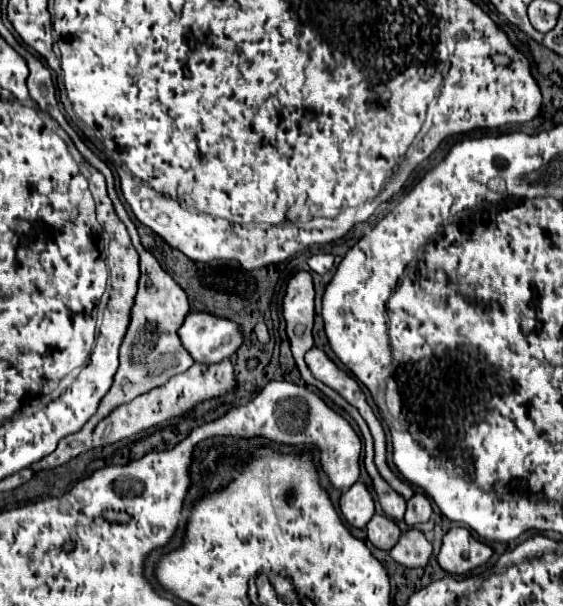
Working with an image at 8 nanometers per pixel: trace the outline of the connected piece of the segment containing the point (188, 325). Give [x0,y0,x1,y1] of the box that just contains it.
[180,311,242,363]

